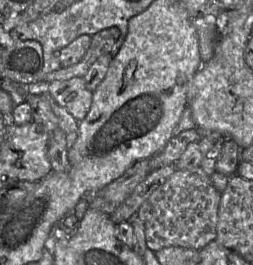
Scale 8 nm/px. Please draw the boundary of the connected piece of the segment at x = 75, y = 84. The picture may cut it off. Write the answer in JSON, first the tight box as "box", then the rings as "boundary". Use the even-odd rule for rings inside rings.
{"box":[46,77,93,122],"boundary":[[[83,77],[52,81],[46,88],[51,99],[65,108],[78,122],[88,113],[93,92],[86,88]]]}

